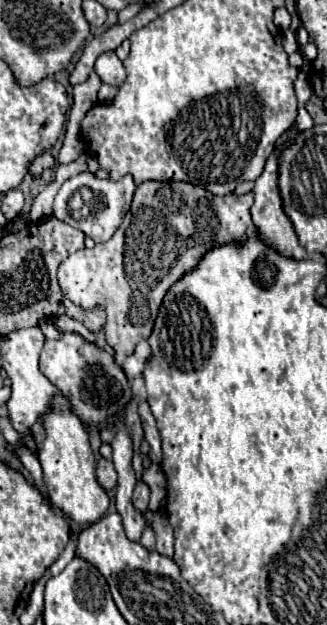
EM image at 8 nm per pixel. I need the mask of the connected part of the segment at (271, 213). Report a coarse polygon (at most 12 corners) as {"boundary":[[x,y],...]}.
{"boundary":[[294,137],[268,157],[254,181],[252,221],[262,241],[306,259],[284,213],[278,167]]}

